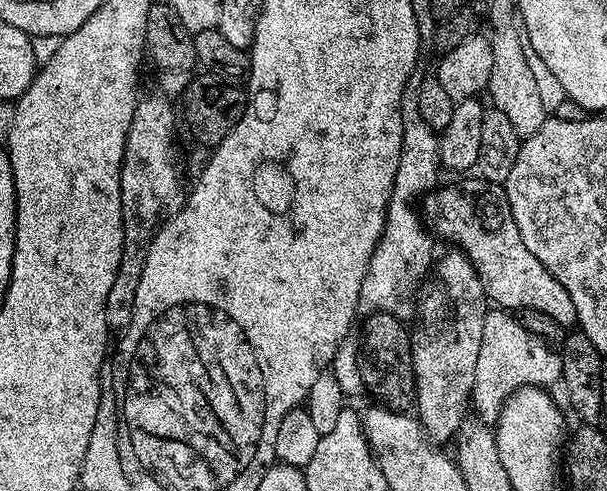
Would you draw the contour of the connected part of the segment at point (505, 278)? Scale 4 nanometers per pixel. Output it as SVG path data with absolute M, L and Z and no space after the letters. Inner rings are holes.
M477 175L470 176L458 179L455 185L443 184L421 198L420 213L425 224L438 237L440 235L450 241L446 243L453 243L465 253L480 275L487 298L495 306L506 311L544 311L544 315L552 315L552 319L563 327L573 326L578 316L576 306L572 304L572 295L568 295L560 279L556 279L552 271L548 271L548 267L544 267L544 263L540 263L540 259L524 247L520 227L516 227L512 219L505 188L501 184L484 181Z

